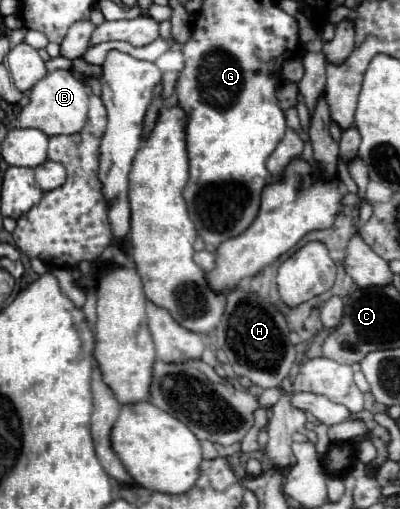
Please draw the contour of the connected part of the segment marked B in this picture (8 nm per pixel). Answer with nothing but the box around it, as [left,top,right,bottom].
[18,70,88,136]

